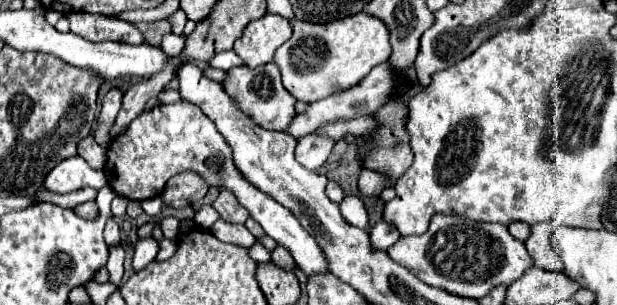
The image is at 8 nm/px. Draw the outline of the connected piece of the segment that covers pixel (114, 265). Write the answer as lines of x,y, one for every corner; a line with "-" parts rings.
111,248
109,250
107,270
111,274
111,282
119,288
121,286
121,278
123,278
123,248

